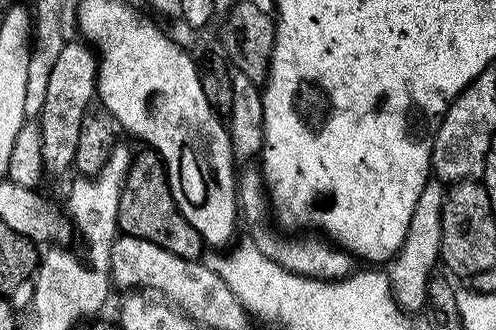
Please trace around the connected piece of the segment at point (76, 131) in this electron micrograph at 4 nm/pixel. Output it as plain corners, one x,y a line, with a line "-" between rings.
77,42
64,43
58,54
56,65
49,74
45,106
37,117
41,130
43,166
48,173
63,172
74,165
77,137
81,135
81,122
88,119
87,106
91,100
94,101
97,94
98,57
86,43

